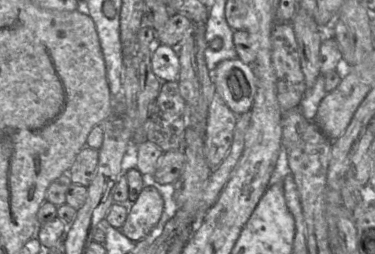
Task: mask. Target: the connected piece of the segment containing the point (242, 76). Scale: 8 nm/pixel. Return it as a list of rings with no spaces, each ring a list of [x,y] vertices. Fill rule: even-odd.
[[[240,59],[221,61],[210,72],[215,91],[237,116],[251,110],[256,95],[256,78],[251,65]]]

